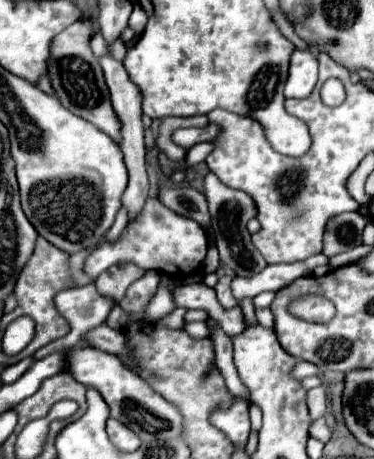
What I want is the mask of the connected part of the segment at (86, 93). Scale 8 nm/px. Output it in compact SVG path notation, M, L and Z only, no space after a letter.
M84 19L72 23L66 31L62 31L62 35L58 35L52 43L52 53L48 61L48 77L52 81L56 97L68 111L94 123L98 129L108 133L120 145L122 143L122 123L112 109L110 93L108 93L104 75L102 75L102 67L98 59L94 57L94 53L90 51L88 41L90 41L90 25Z

